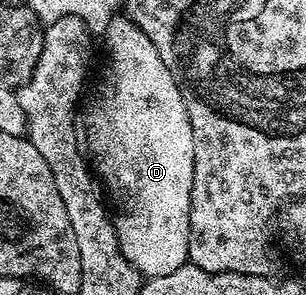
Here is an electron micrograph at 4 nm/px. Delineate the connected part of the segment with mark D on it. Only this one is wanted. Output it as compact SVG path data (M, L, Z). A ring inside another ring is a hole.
M114 17L107 25L103 42L109 54L109 96L98 105L97 111L80 116L77 145L91 164L96 178L103 184L108 198L110 195L125 214L112 220L123 257L145 279L167 277L167 273L189 262L189 210L195 165L191 121L171 69L163 65L159 49L151 45L151 37L147 37L139 25L132 23L128 17Z

